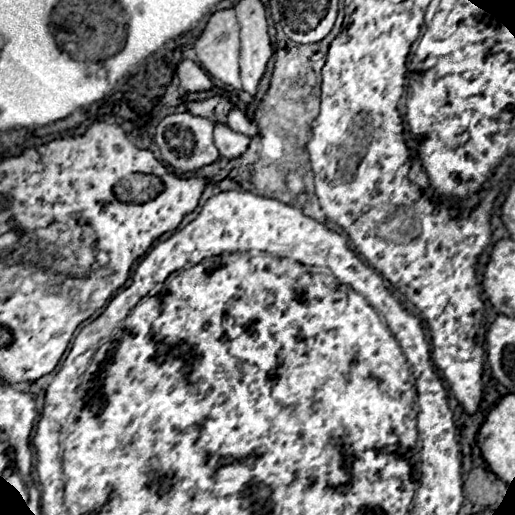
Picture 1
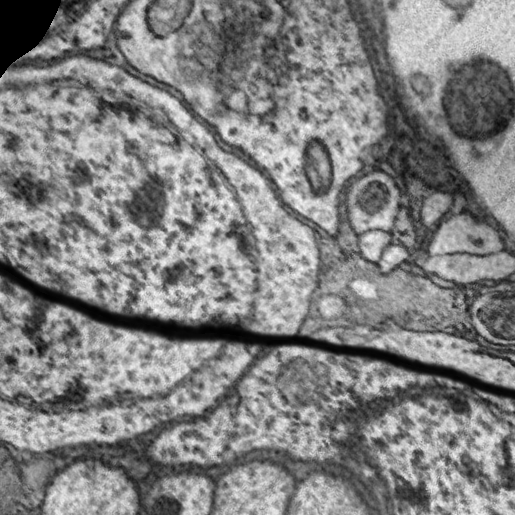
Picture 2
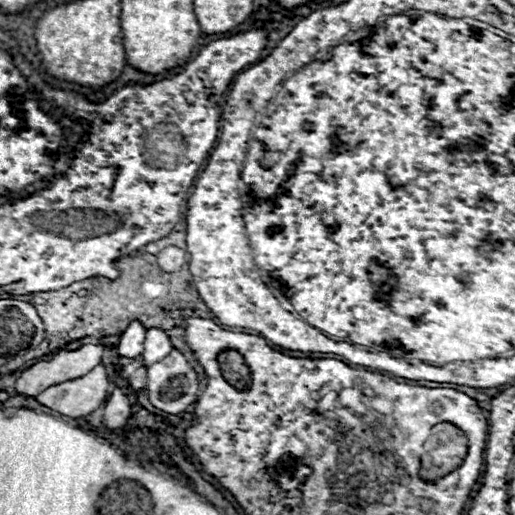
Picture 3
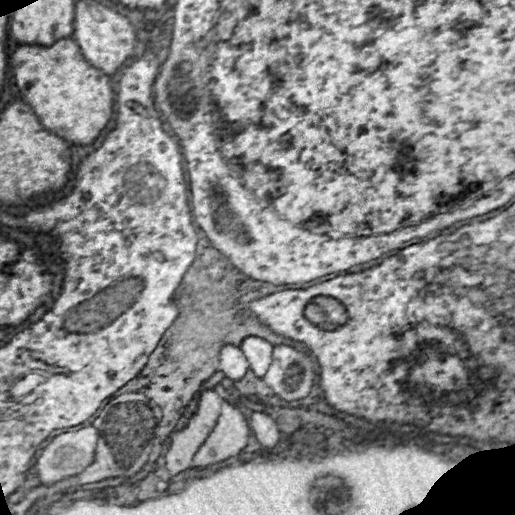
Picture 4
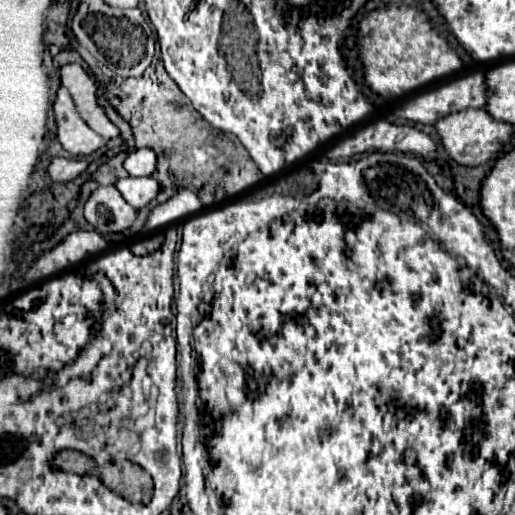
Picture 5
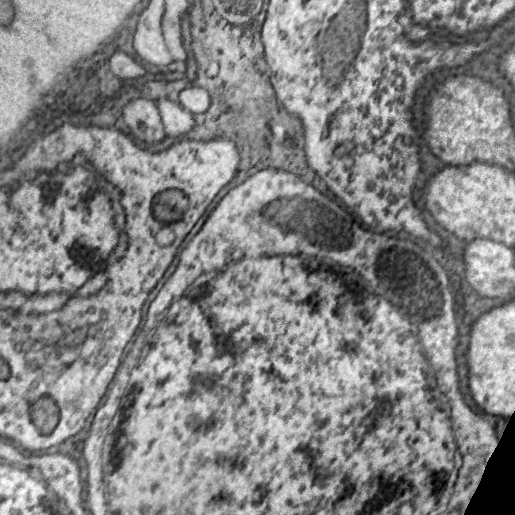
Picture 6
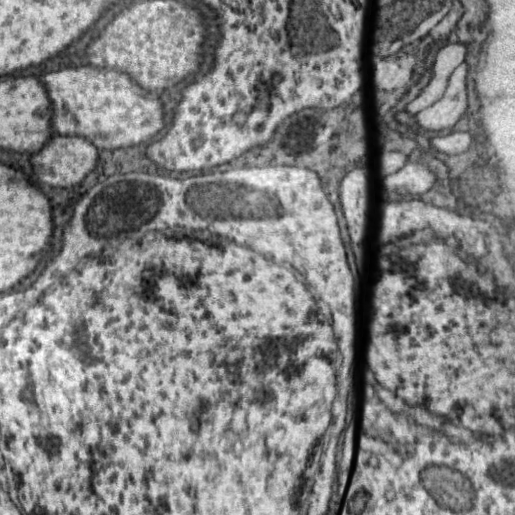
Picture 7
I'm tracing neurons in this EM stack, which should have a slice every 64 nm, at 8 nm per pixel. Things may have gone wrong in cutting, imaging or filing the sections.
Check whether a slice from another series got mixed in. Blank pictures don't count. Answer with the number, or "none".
none

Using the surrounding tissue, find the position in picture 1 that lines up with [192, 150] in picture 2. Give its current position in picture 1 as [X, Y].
[134, 315]

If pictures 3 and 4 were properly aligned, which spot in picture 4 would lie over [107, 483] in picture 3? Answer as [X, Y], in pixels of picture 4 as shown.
[301, 485]

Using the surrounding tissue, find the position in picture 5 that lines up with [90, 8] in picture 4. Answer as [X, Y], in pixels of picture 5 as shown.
[513, 135]

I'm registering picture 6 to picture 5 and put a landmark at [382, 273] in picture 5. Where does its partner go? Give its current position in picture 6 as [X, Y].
[360, 346]

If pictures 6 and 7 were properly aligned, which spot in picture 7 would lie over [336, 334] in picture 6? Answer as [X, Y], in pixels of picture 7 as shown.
[158, 290]

